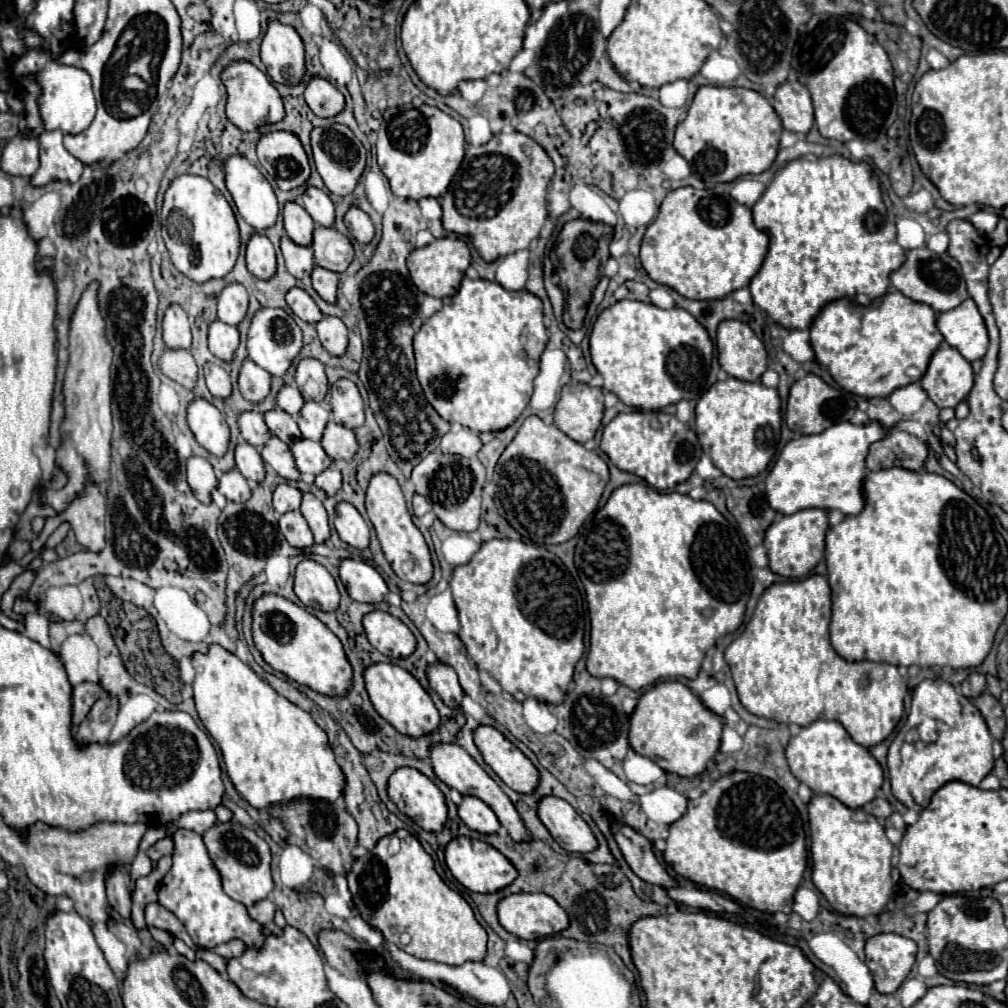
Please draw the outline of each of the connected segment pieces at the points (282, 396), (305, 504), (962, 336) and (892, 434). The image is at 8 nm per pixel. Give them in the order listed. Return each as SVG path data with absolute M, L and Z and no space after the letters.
M284 384L276 396L276 404L286 410L290 416L296 416L304 404L304 398L300 394L300 390L292 384Z
M304 492L300 512L306 518L312 534L314 534L314 542L318 542L318 544L320 542L326 542L328 536L330 536L330 530L328 530L328 514L326 514L322 502L312 492Z
M972 298L958 308L942 312L936 326L944 340L956 348L966 360L980 360L988 348L988 332Z
M888 430L888 434L870 446L866 468L868 470L882 470L890 466L900 466L908 470L924 468L926 446L908 432L902 430Z

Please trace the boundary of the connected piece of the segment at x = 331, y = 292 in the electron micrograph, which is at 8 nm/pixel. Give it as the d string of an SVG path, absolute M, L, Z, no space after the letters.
M314 266L312 274L312 286L318 292L318 296L326 302L336 302L336 286L338 286L338 276L330 270L322 270L320 266Z

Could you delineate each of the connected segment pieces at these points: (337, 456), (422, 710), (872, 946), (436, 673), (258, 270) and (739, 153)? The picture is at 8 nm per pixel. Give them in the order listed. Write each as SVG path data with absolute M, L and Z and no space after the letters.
M332 420L326 424L326 430L322 432L320 446L332 460L350 460L358 448L354 432L344 426L338 426Z
M378 662L374 666L366 666L364 682L366 682L366 692L368 692L376 712L386 722L390 722L400 734L418 738L418 736L434 732L438 728L440 716L438 716L438 710L436 710L430 694L418 684L418 680L408 670L402 670L396 664Z
M876 934L866 942L866 966L874 976L874 986L882 994L892 994L910 974L916 962L916 944L898 934Z
M444 662L430 664L426 670L426 678L430 682L430 688L442 698L442 702L450 708L460 708L462 702L462 688L458 684L458 676L452 666L446 666Z
M252 234L246 244L248 270L258 278L270 278L276 272L276 252L264 234Z
M698 88L686 120L676 126L674 148L706 184L732 182L744 174L760 174L778 154L782 124L770 100L748 88Z

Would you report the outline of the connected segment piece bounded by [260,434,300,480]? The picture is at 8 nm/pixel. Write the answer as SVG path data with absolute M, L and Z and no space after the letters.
M270 434L270 438L266 440L266 444L260 450L260 456L266 464L270 464L282 478L286 480L298 480L300 472L296 470L294 458L288 450L288 444L282 442L278 436Z

